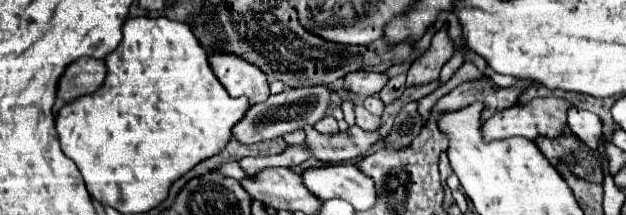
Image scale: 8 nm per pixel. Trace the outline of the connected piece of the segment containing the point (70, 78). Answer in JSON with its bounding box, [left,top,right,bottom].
[57,57,105,101]

